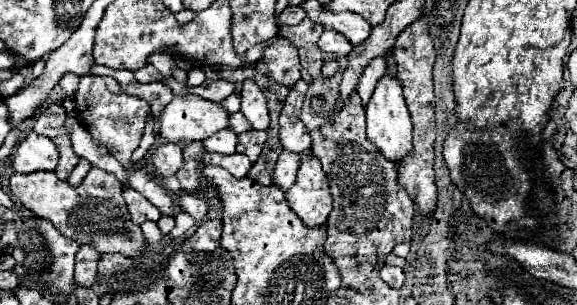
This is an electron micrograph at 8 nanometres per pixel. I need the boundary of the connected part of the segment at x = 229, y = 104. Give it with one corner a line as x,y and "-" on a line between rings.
235,90
230,96
225,100
221,101
220,104
227,110
229,113
235,113
240,111
241,103
241,93

